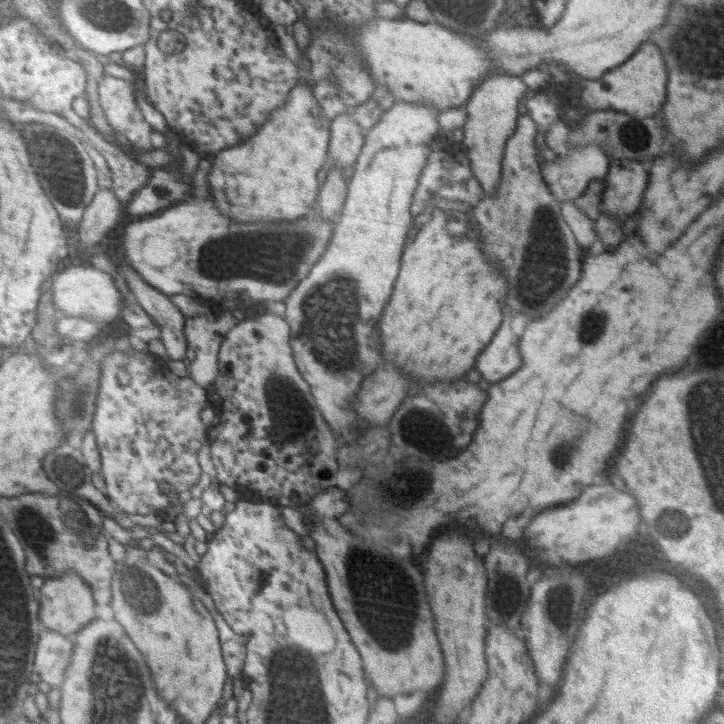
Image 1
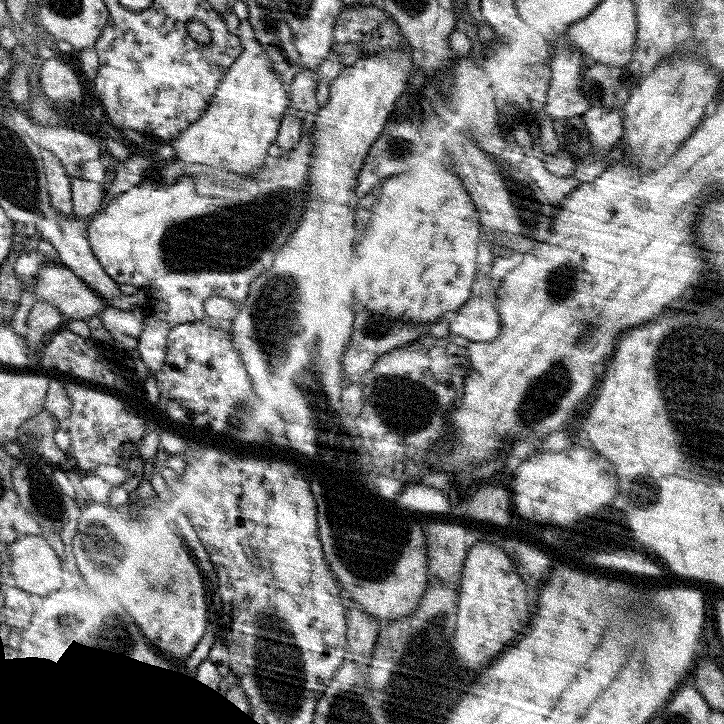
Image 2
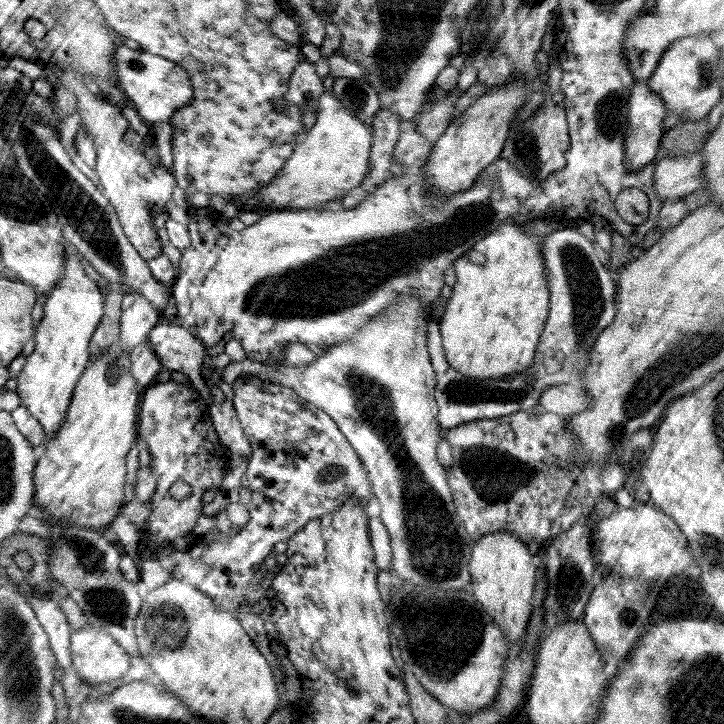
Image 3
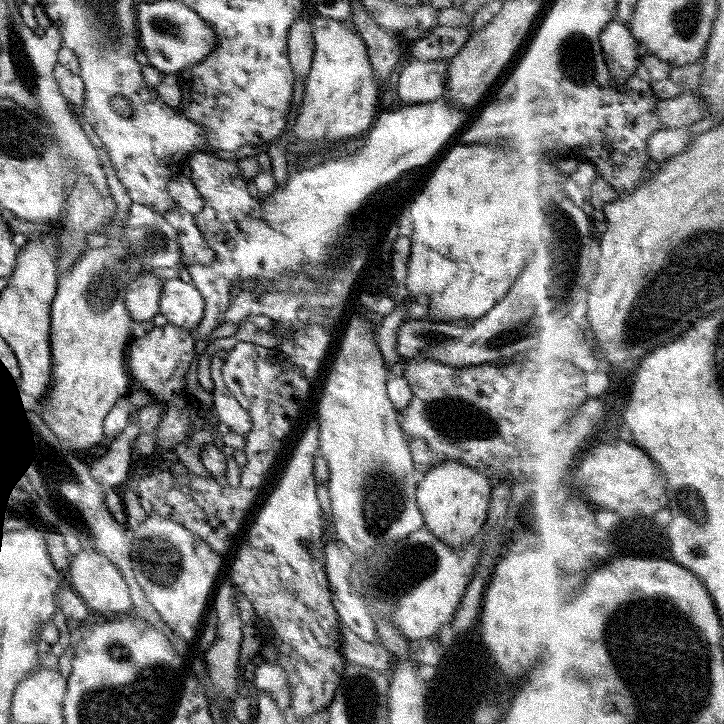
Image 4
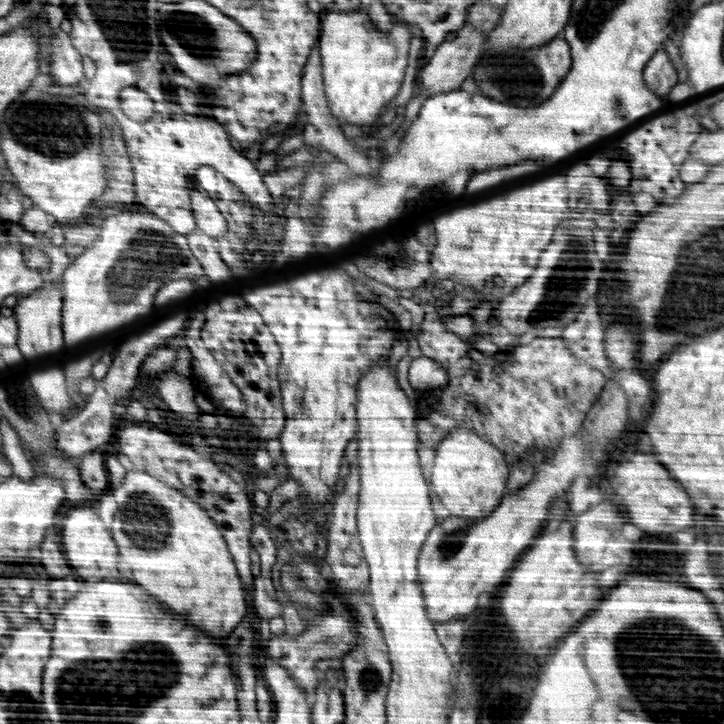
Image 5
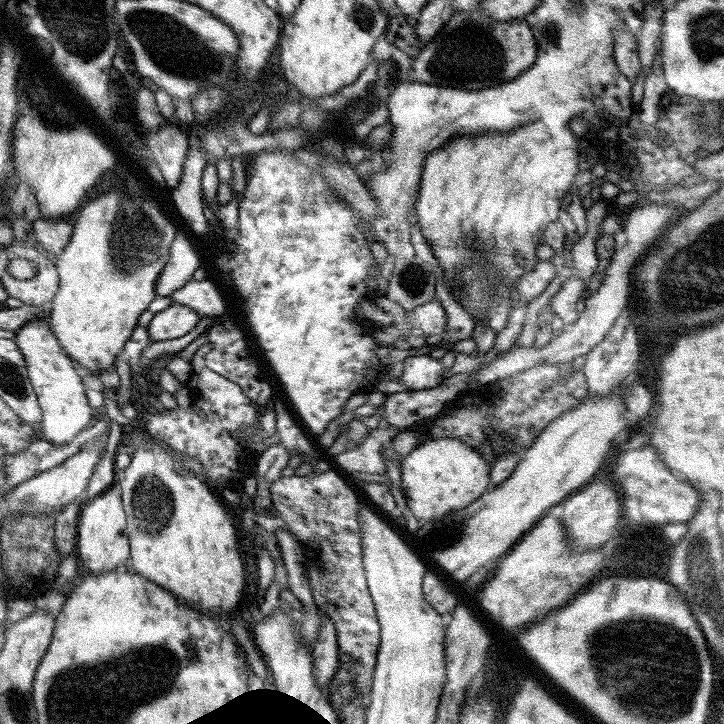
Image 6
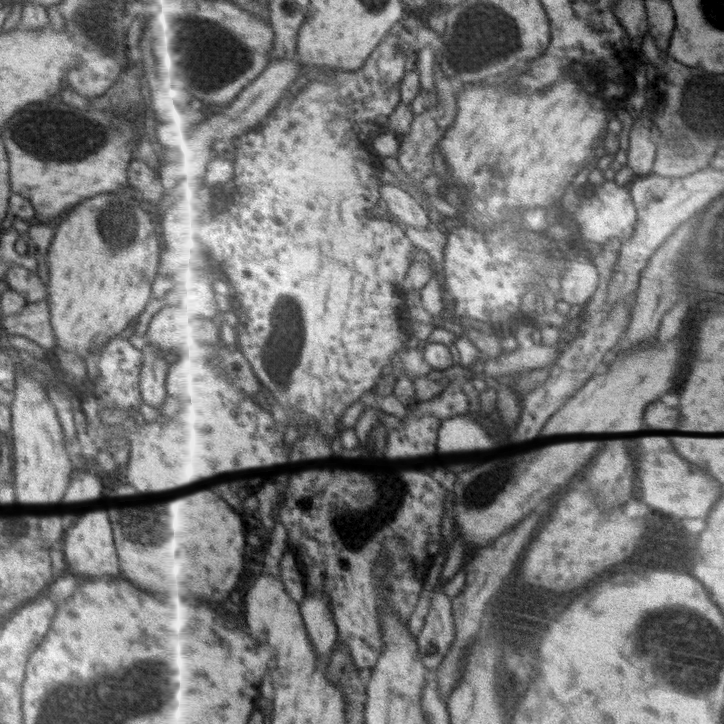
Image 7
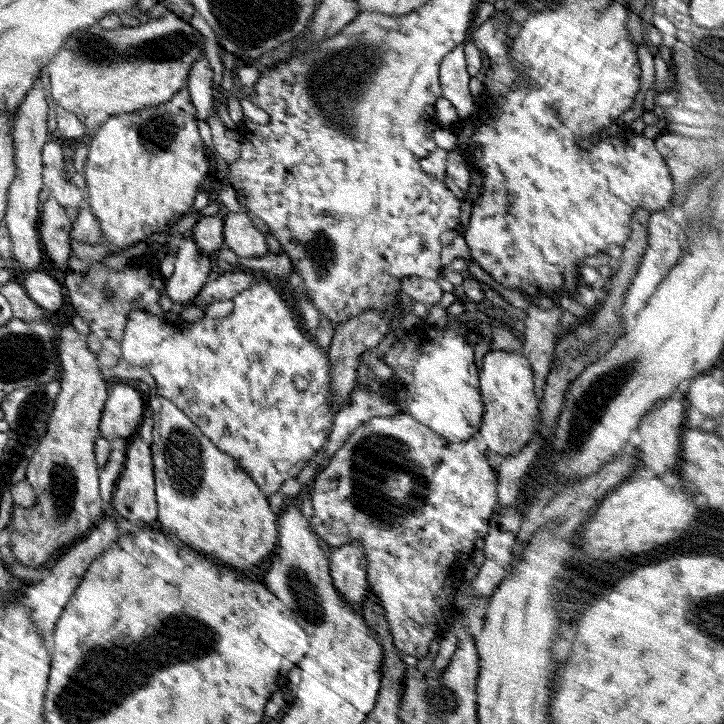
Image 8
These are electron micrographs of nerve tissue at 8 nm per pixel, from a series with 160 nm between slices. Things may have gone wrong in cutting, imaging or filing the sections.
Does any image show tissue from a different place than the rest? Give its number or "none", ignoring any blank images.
none

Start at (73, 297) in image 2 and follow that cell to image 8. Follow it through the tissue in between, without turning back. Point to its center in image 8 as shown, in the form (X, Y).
(245, 241)

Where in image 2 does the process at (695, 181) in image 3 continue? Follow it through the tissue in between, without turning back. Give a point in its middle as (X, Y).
(605, 127)

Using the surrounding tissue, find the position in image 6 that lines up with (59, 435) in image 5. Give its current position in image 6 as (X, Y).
(76, 441)

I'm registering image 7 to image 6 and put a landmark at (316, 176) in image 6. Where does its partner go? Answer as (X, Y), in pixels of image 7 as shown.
(327, 156)

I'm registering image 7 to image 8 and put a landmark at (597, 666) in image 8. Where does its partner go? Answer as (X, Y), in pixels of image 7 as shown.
(566, 689)

